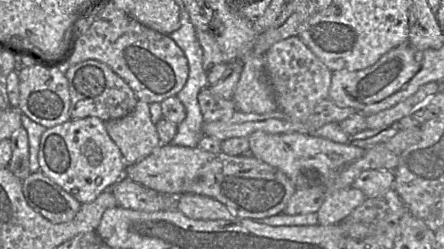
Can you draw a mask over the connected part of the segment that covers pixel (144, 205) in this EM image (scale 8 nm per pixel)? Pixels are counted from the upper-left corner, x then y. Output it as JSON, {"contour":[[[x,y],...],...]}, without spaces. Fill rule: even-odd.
{"contour":[[[123,176],[114,184],[112,194],[117,204],[126,209],[145,212],[165,210],[165,201],[159,192],[136,183],[128,177]]]}

